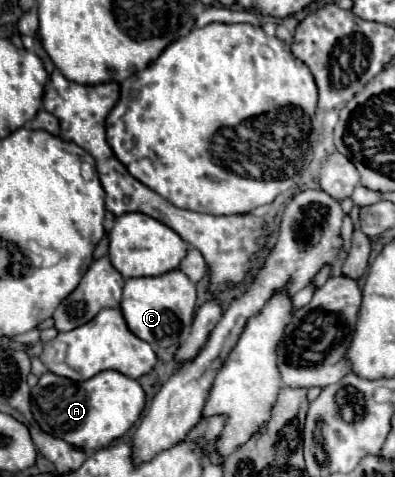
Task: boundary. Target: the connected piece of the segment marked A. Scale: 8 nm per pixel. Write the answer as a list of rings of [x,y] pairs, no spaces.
[[[105,370],[85,382],[73,382],[69,378],[45,372],[39,378],[37,386],[31,390],[31,412],[33,412],[33,418],[39,422],[41,430],[81,450],[87,450],[87,448],[99,450],[109,446],[113,440],[121,438],[139,420],[143,408],[145,408],[145,392],[139,386],[139,382],[133,378],[125,378],[125,374],[117,374],[117,370]]]

